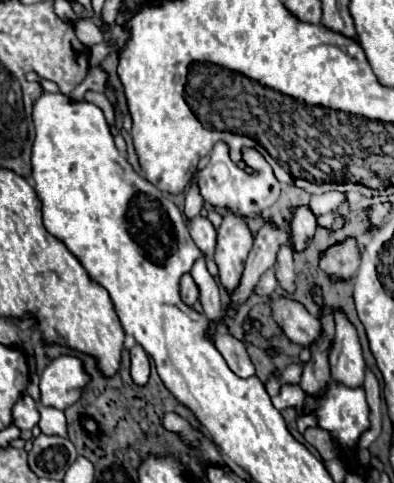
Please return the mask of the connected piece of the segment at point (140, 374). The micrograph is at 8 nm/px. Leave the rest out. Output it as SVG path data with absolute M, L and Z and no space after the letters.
M135 344L131 348L131 378L133 378L133 382L137 386L145 386L149 382L149 370L151 370L151 366L149 366L147 352L139 344Z

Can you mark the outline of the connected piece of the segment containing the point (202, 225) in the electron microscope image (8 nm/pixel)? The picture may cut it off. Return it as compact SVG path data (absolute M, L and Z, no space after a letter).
M195 216L195 218L187 220L187 228L193 236L193 242L205 252L205 256L213 256L213 250L215 250L215 228L213 228L213 224L203 216Z

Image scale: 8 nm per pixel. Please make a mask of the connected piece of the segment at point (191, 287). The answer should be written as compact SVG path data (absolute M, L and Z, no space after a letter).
M185 274L181 278L181 300L187 304L187 306L193 306L199 298L199 292L197 292L197 286L193 284L193 278L191 274Z

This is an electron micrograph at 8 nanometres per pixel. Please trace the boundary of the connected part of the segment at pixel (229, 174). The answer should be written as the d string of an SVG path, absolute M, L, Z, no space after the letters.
M215 144L209 164L199 172L199 188L205 202L217 206L217 208L231 208L233 212L239 212L243 216L255 216L257 212L267 210L275 200L279 198L281 184L273 176L271 166L265 162L265 158L259 152L245 152L245 162L257 172L257 174L245 174L233 160L229 158L229 148L225 144Z

